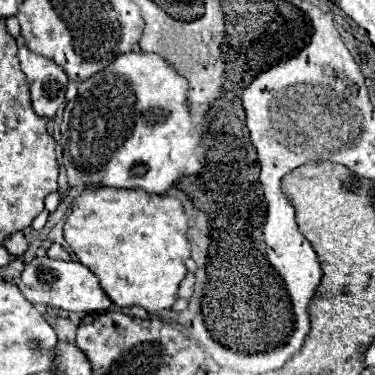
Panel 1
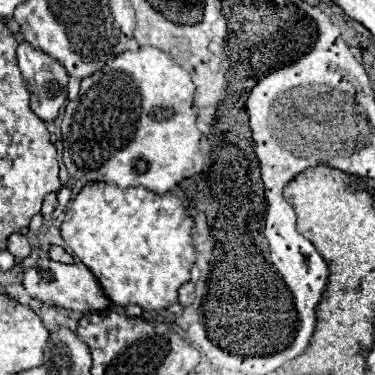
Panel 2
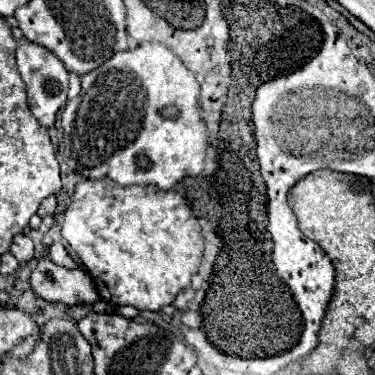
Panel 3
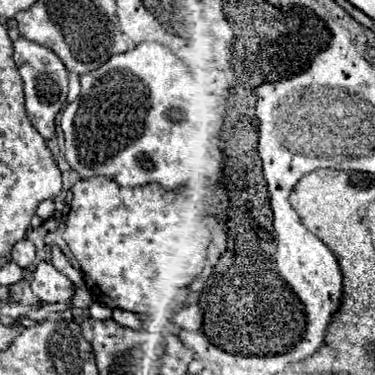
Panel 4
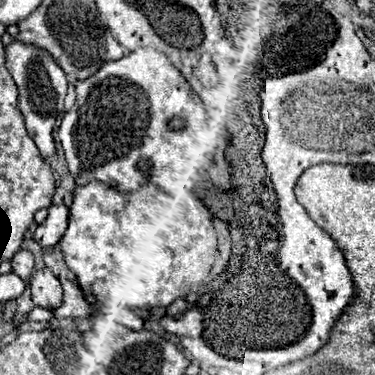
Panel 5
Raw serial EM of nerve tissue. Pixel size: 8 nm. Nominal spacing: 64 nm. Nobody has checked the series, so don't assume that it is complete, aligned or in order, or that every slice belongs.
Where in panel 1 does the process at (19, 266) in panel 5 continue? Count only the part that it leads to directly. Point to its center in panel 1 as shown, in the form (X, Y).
(17, 245)

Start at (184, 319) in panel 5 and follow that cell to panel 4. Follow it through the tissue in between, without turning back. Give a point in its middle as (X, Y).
(190, 319)

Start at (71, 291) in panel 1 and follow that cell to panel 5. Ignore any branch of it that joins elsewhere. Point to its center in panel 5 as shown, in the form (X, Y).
(46, 291)

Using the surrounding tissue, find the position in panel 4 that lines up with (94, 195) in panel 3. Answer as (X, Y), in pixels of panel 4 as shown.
(94, 199)

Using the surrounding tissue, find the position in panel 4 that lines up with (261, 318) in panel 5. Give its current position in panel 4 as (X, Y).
(258, 326)

